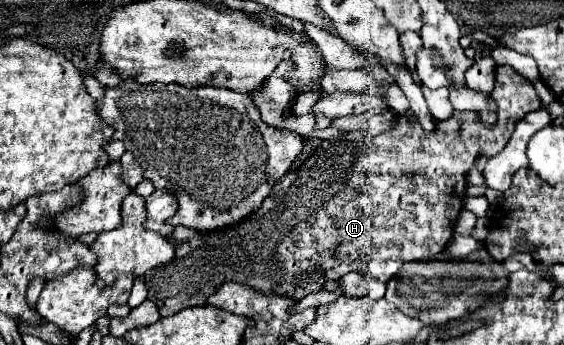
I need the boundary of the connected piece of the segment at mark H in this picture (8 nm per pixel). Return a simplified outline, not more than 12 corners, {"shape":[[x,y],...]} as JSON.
{"shape":[[510,68],[498,120],[322,140],[246,220],[176,226],[160,316],[222,282],[302,300],[444,252],[472,132],[542,106]]}

